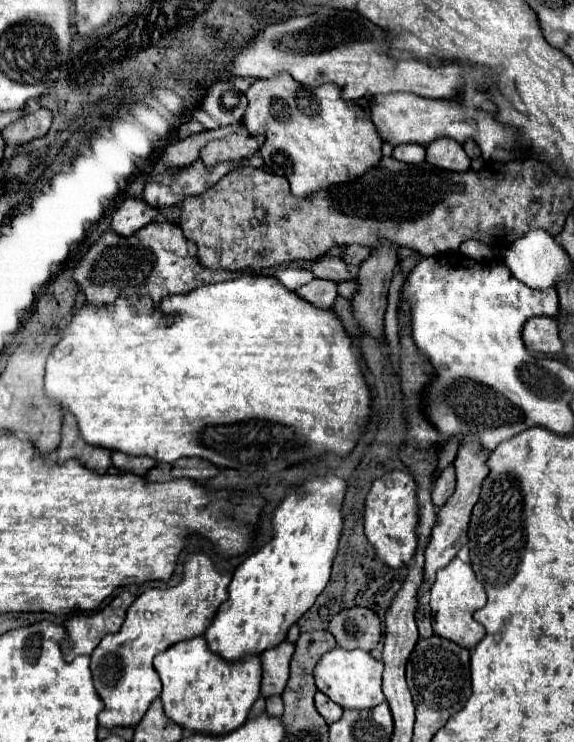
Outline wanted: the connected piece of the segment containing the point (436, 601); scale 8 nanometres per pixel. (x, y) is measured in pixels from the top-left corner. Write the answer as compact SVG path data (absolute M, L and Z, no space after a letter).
M453 558L449 566L437 572L437 580L431 586L431 612L433 612L433 632L441 638L457 642L463 648L475 648L479 640L485 636L485 628L473 620L473 612L483 608L487 602L487 594L483 584L477 580L473 568L459 558Z

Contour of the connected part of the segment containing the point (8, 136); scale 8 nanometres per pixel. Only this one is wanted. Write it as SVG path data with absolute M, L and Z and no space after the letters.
M37 108L35 112L25 114L23 118L15 120L11 126L7 126L1 136L5 138L7 144L25 144L31 142L33 138L45 136L49 126L51 126L51 112L47 108Z

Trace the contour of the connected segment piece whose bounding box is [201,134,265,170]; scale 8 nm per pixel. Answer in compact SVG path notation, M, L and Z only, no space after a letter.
M229 134L229 136L221 138L221 140L209 142L201 150L201 160L211 170L211 166L217 166L219 162L231 162L231 160L249 158L253 152L257 152L261 148L263 142L265 142L265 136Z

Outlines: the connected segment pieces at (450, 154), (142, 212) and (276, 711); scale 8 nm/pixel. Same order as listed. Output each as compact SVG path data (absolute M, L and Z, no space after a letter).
M439 138L427 146L427 162L445 170L463 172L469 170L469 156L463 146L451 138Z
M125 198L113 214L111 230L121 236L135 234L141 226L147 226L159 214L157 208L151 208L143 202L143 198Z
M281 696L267 698L267 714L271 714L271 718L277 718L277 716L283 714L283 700L281 700Z

